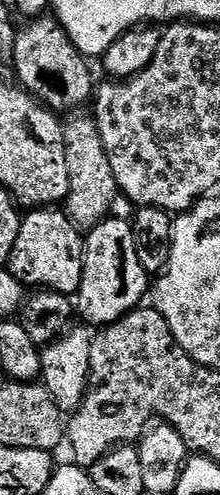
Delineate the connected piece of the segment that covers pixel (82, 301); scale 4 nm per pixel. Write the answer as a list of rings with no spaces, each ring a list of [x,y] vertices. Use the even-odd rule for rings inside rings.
[[[108,218],[90,229],[85,236],[85,262],[81,274],[81,286],[77,293],[77,312],[84,316],[91,326],[115,324],[125,314],[144,303],[143,295],[149,292],[149,273],[141,266],[141,258],[137,258],[137,242],[131,229],[132,221]]]

